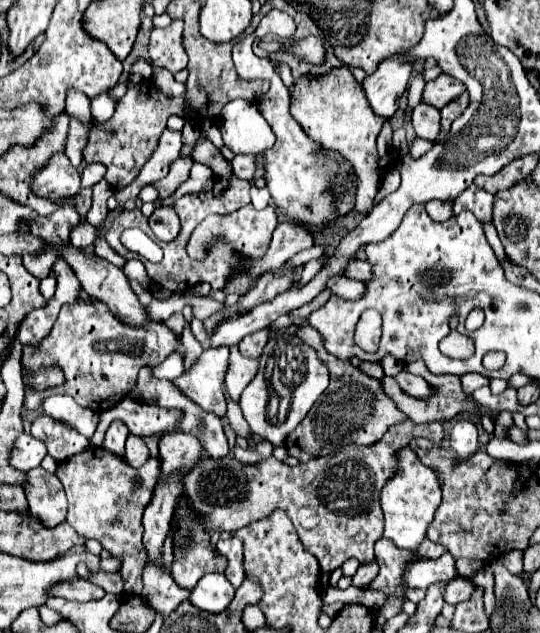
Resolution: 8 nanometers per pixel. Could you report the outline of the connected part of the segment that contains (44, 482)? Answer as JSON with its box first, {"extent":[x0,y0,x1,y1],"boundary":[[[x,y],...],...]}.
{"extent":[24,466,68,527],"boundary":[[[41,466],[27,473],[24,483],[28,509],[44,527],[54,527],[54,517],[66,517],[68,503],[60,480]]]}

